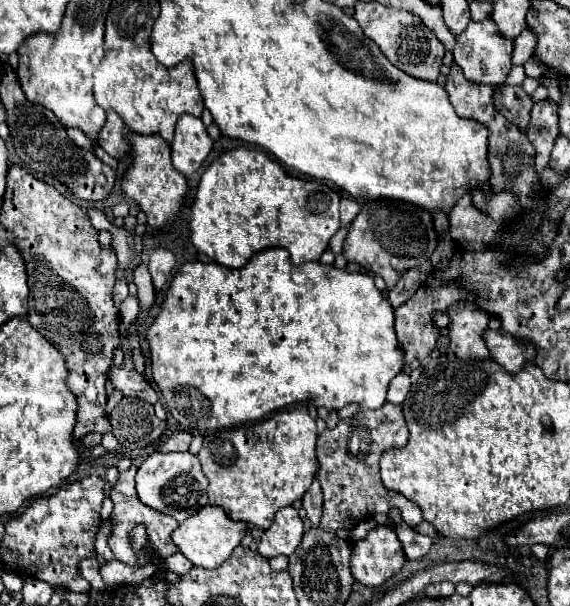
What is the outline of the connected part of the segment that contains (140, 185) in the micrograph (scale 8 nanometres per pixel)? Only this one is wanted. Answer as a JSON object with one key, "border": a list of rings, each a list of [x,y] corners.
{"border":[[[130,132],[128,144],[132,160],[126,174],[122,176],[122,194],[140,206],[152,228],[162,228],[172,218],[176,218],[180,210],[186,194],[186,178],[172,166],[170,144],[162,136],[138,136],[136,132]]]}

